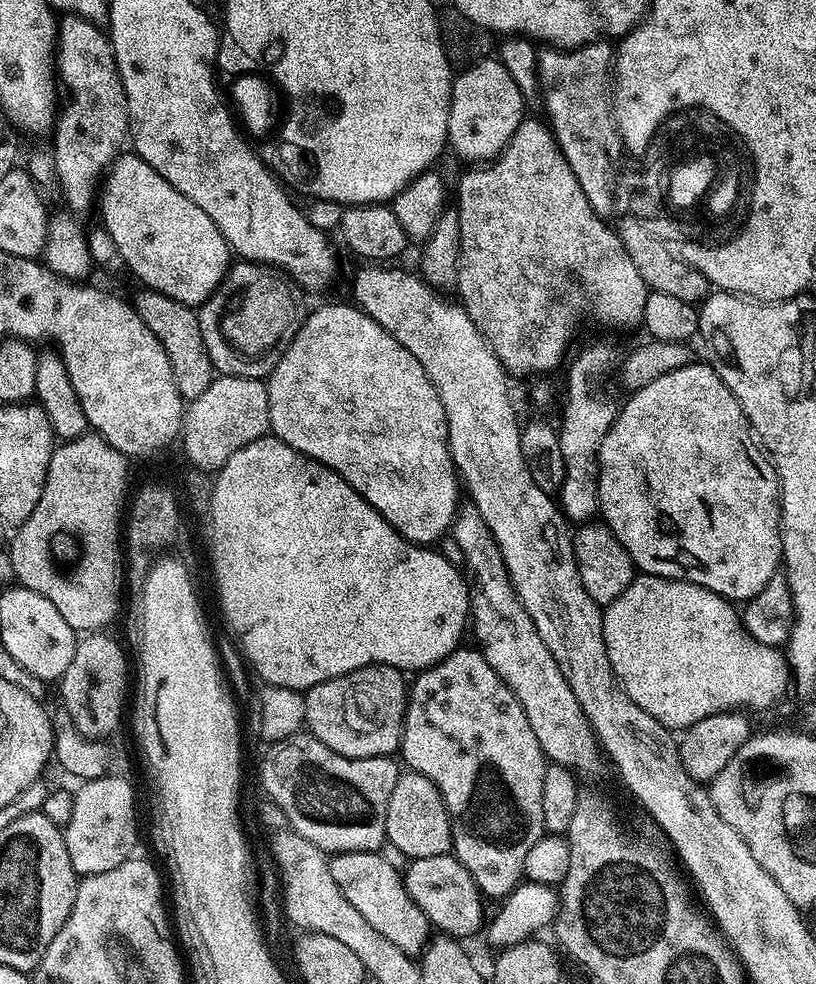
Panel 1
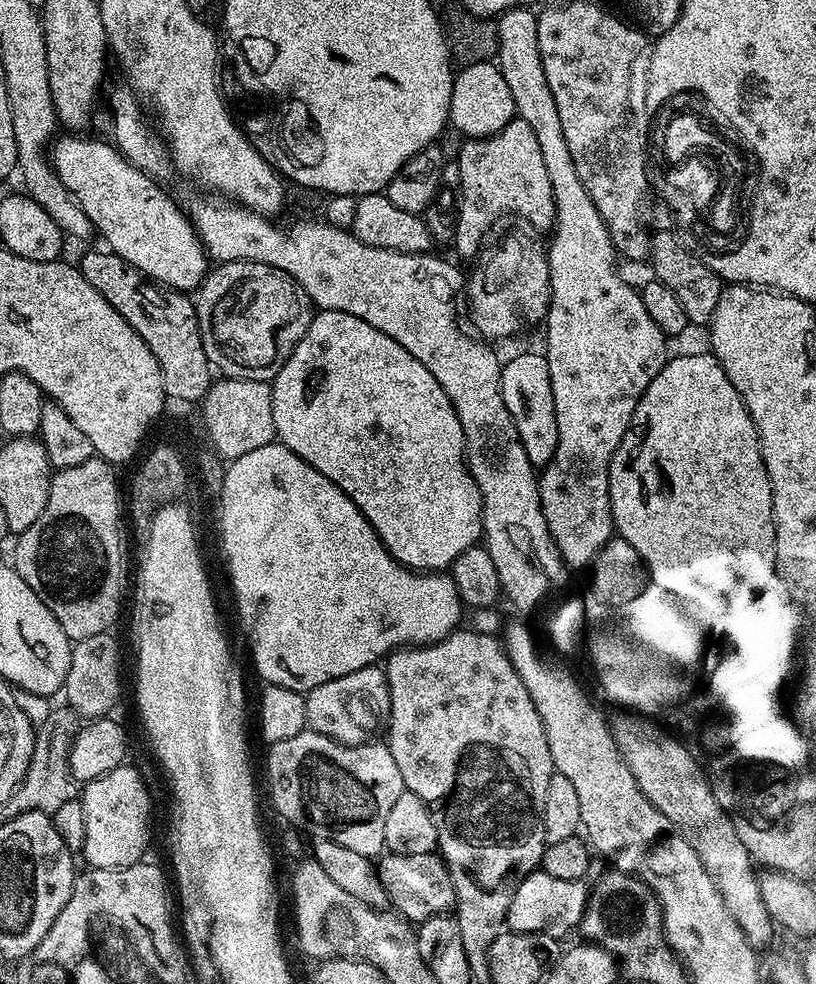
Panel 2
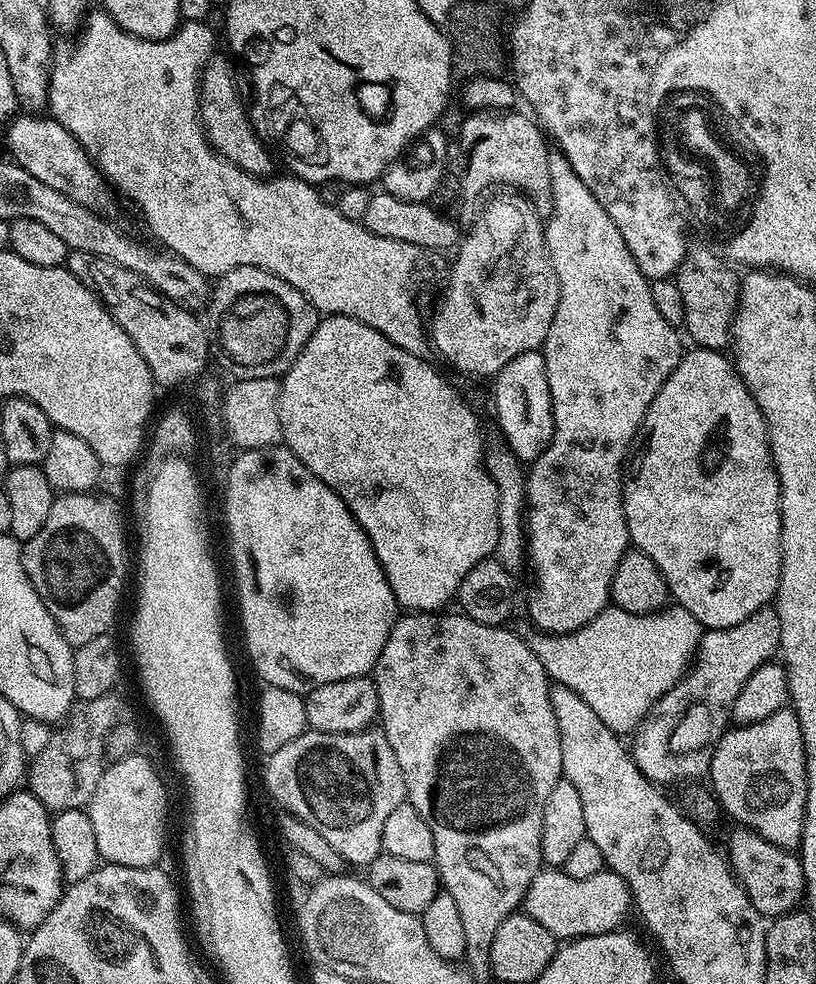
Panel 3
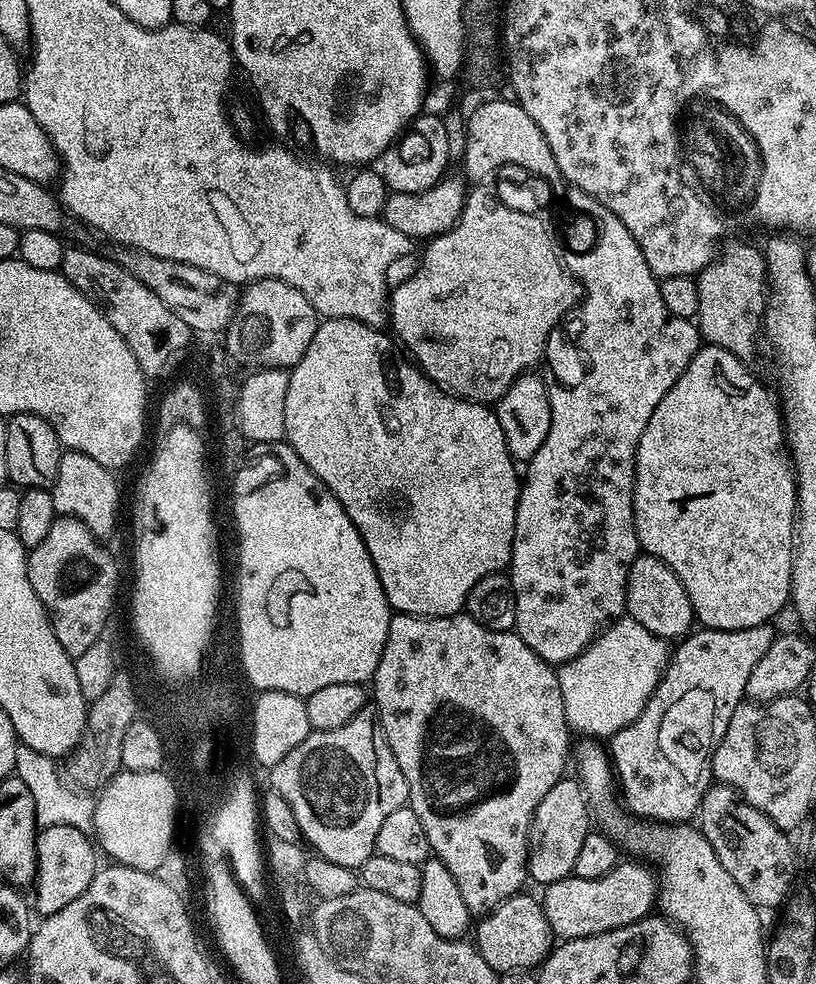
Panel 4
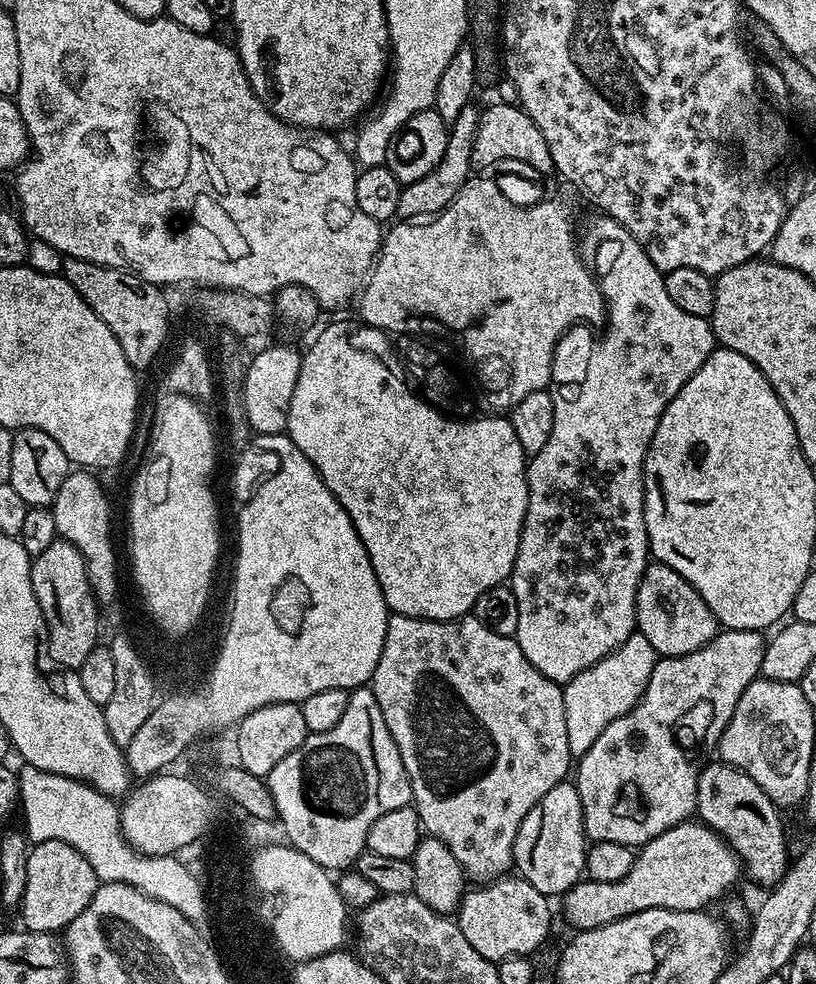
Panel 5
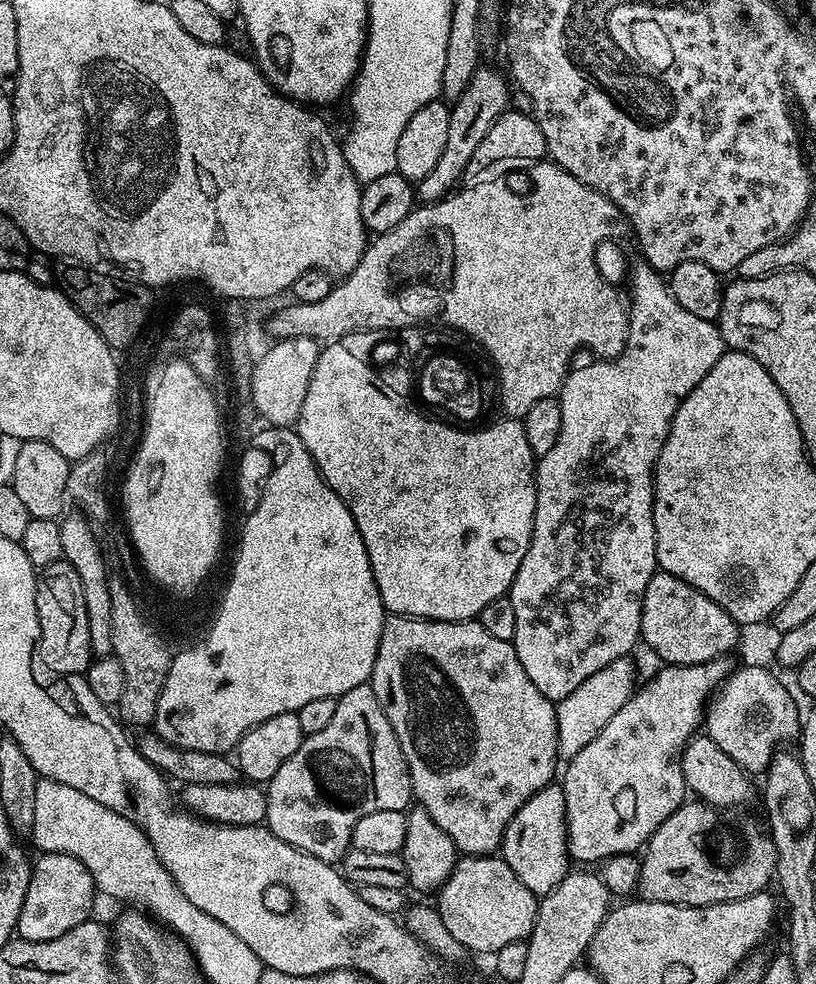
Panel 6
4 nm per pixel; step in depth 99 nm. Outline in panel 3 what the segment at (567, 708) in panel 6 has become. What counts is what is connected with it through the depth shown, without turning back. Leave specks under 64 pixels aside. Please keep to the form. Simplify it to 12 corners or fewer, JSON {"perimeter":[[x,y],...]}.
{"perimeter":[[609,606],[564,636],[522,635],[617,734],[687,673],[694,614]]}

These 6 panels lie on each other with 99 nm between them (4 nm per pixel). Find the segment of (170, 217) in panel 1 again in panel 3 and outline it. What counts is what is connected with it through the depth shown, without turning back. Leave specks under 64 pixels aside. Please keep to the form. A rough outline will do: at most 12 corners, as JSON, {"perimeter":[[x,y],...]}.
{"perimeter":[[44,114],[8,121],[14,163],[82,206],[106,181],[68,130]]}

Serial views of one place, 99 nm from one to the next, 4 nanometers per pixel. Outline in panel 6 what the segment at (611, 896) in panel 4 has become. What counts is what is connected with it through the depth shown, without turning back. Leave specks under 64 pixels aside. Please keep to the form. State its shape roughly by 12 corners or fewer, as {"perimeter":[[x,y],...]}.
{"perimeter":[[681,804],[643,849],[639,899],[701,908],[765,891],[772,837]]}

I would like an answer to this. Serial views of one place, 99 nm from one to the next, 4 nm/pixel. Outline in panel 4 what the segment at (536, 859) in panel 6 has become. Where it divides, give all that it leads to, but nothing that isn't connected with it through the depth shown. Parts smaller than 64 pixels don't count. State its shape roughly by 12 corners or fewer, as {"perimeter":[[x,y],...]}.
{"perimeter":[[579,779],[538,802],[528,874],[540,886],[575,873],[590,830]]}

